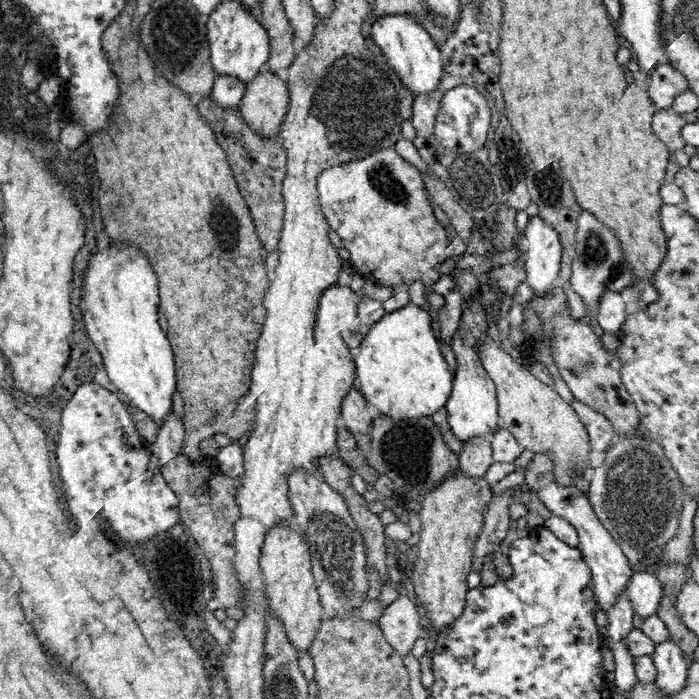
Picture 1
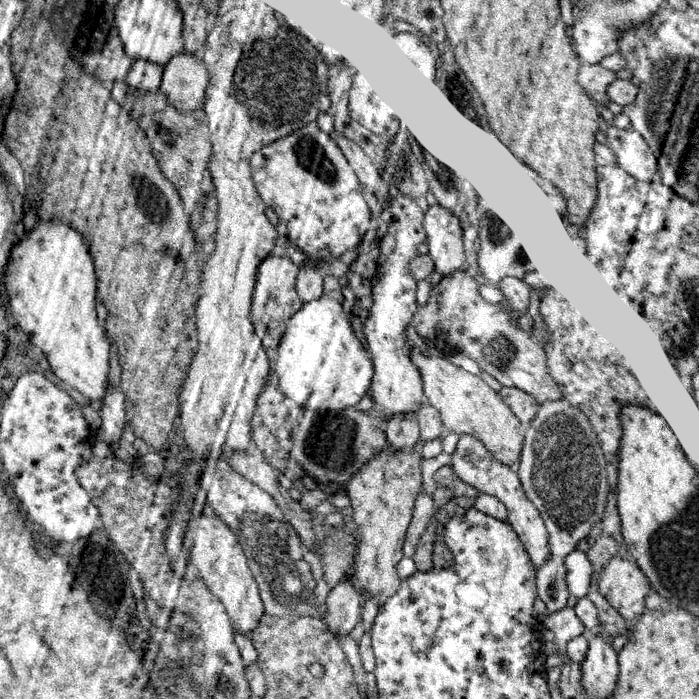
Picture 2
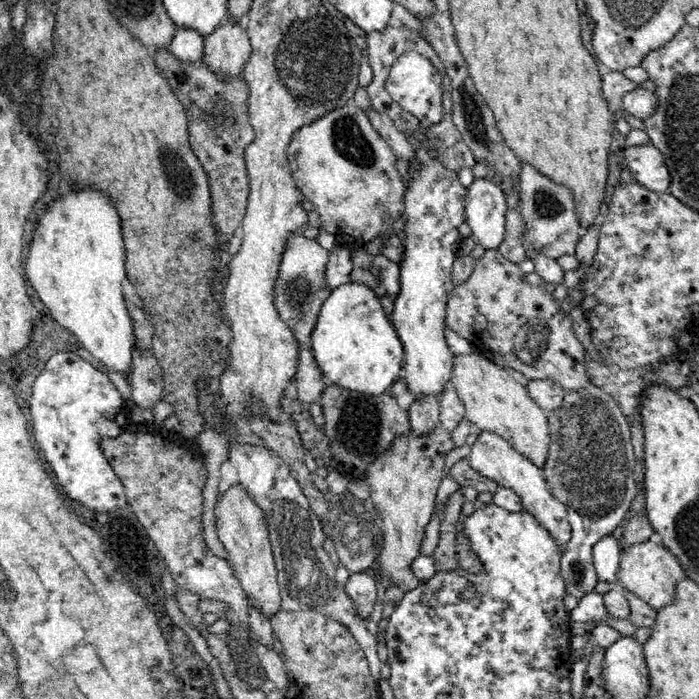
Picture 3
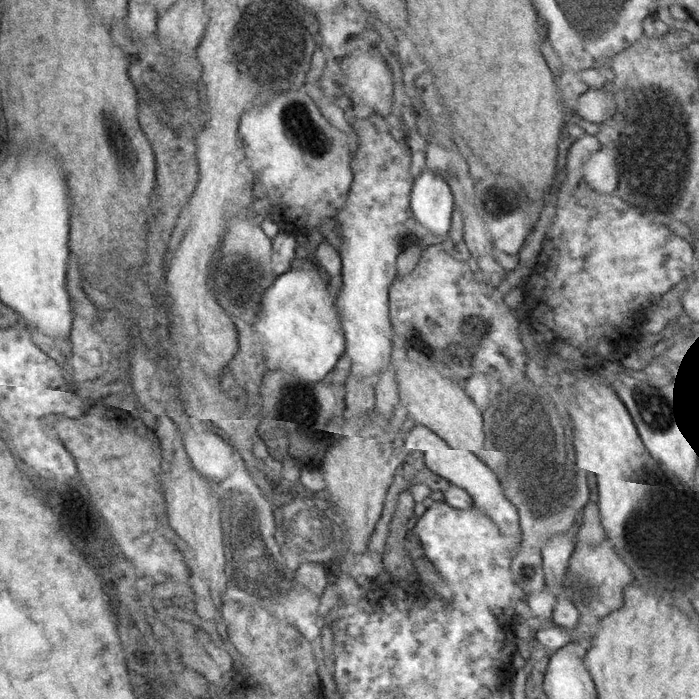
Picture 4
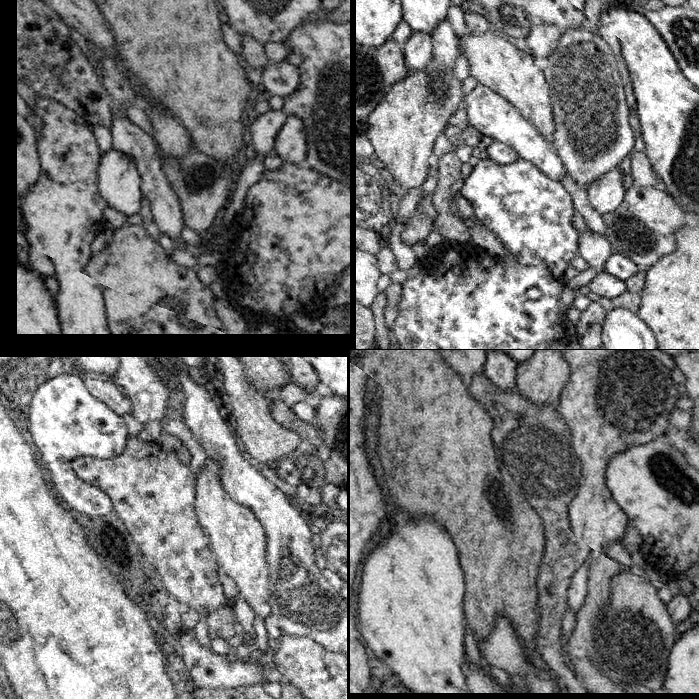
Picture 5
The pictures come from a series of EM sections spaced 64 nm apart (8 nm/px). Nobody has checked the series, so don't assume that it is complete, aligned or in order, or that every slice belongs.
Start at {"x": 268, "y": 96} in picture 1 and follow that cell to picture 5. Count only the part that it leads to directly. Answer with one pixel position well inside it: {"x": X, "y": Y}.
{"x": 540, "y": 379}

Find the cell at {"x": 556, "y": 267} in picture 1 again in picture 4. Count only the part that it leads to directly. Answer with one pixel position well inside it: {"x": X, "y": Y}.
{"x": 432, "y": 202}

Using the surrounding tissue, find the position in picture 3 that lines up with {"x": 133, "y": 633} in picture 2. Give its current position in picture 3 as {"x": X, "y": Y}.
{"x": 156, "y": 617}

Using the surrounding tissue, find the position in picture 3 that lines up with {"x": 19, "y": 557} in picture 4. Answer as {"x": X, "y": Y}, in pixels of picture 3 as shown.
{"x": 70, "y": 578}

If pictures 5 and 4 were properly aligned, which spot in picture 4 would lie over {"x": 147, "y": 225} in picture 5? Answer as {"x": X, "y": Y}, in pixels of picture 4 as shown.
{"x": 456, "y": 243}

